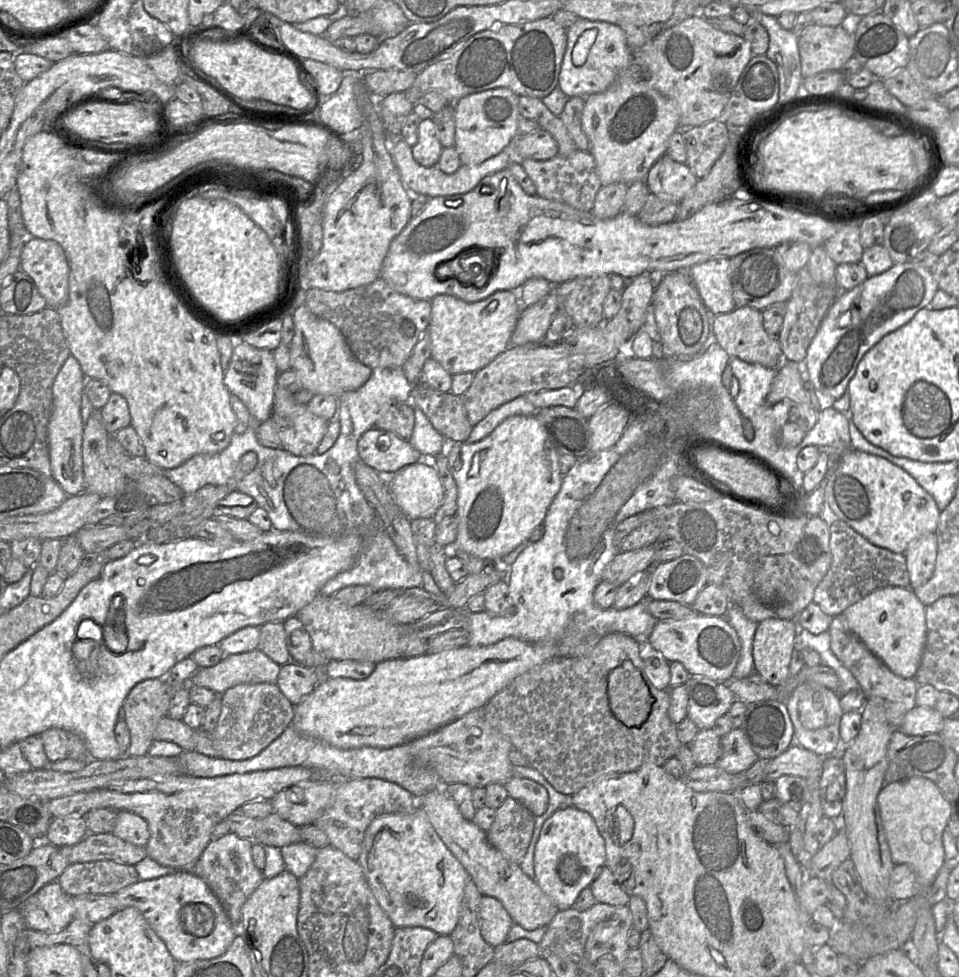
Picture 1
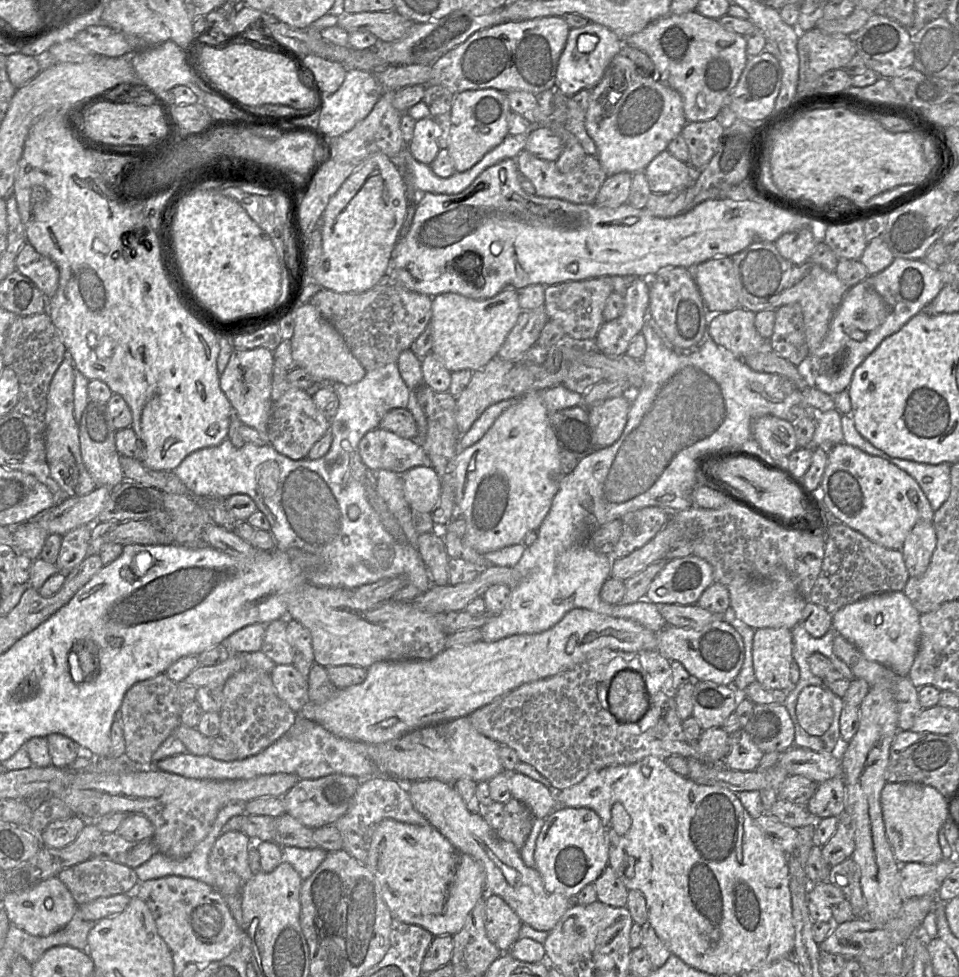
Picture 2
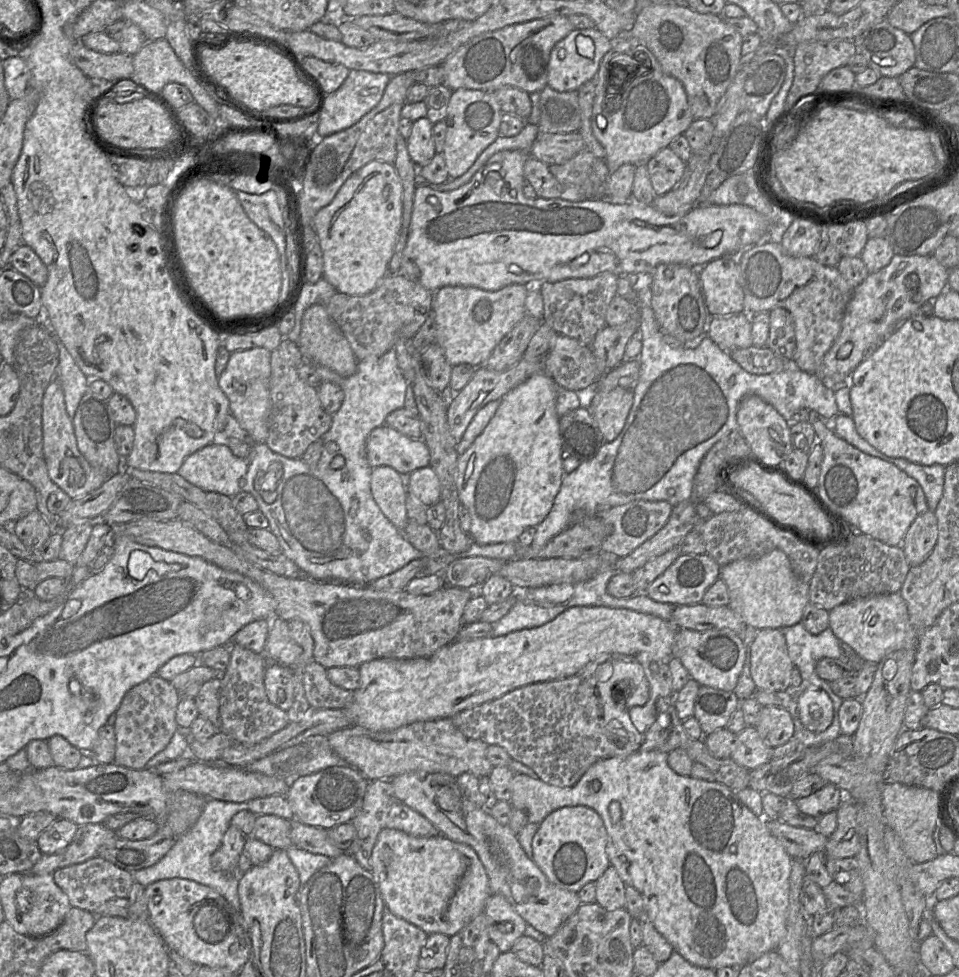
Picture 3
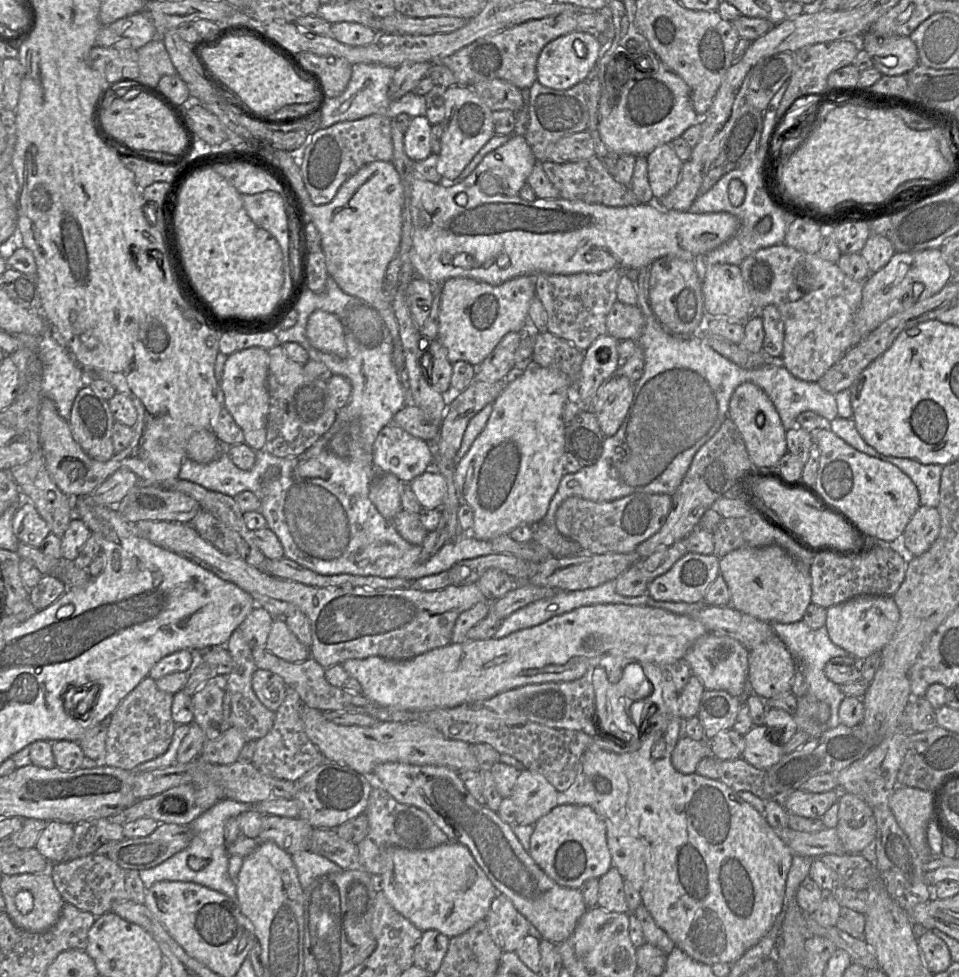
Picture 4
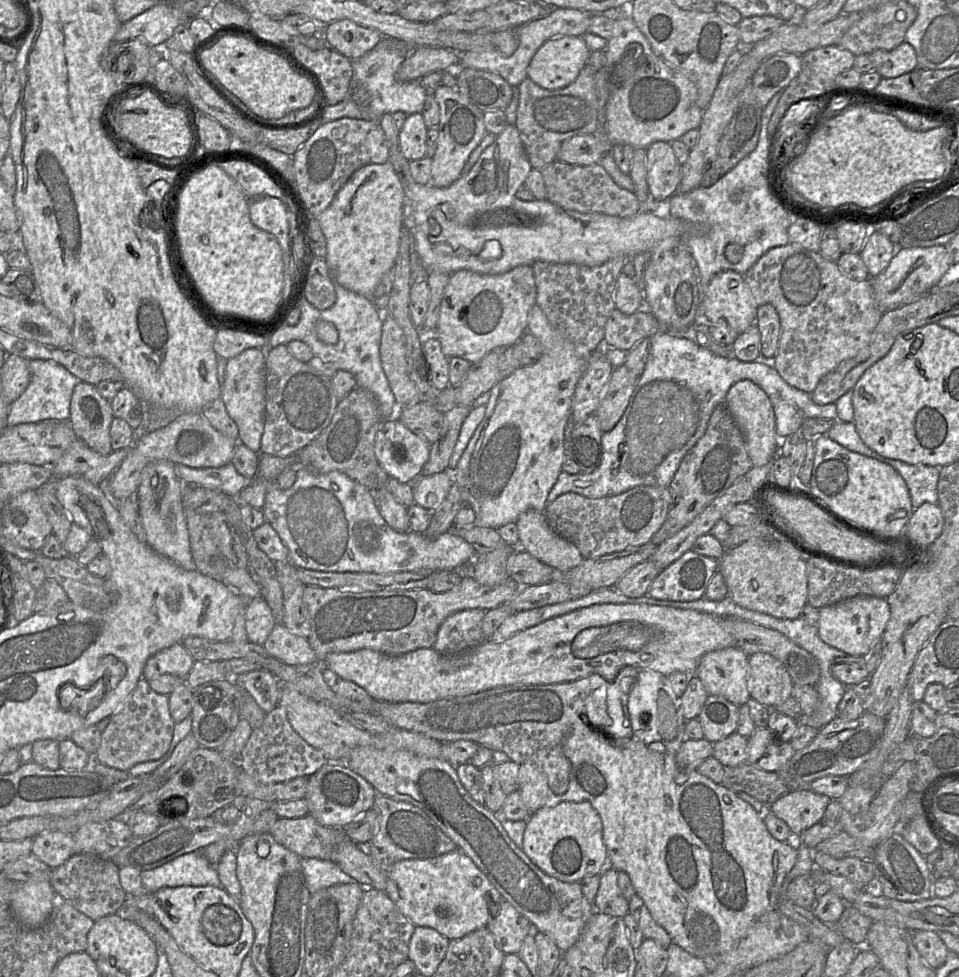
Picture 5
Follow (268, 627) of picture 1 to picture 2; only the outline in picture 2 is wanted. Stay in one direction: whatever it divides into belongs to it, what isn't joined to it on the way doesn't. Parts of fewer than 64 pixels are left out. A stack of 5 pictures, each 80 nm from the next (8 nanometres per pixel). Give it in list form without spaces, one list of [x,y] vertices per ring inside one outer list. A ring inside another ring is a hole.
[[[278,619],[265,626],[261,652],[276,665],[293,663],[293,649],[286,634],[287,619]]]

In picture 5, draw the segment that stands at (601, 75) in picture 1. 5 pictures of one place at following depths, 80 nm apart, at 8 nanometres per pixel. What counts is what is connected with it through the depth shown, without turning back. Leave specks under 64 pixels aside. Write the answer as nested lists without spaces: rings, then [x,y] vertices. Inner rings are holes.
[[[583,36],[553,37],[533,56],[527,77],[548,90],[564,88],[577,78],[590,53]]]

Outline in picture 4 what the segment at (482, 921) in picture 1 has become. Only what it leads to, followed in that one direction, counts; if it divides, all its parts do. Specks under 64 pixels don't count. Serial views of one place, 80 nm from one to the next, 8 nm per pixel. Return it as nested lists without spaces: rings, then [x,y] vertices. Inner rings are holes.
[[[498,893],[486,915],[489,933],[502,952],[515,951],[528,934],[530,922],[505,895]]]

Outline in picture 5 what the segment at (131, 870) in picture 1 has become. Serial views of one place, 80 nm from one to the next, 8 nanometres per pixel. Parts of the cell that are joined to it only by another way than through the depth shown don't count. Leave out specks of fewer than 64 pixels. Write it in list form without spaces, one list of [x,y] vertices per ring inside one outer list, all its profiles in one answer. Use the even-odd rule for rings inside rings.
[[[74,853],[62,865],[51,871],[54,891],[93,921],[119,912],[129,896],[119,879],[119,867],[111,860],[95,854]]]

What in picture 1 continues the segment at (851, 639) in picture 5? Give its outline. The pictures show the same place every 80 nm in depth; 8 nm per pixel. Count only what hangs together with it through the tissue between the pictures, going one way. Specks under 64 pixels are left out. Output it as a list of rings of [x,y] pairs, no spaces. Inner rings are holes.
[[[889,586],[878,589],[842,614],[851,631],[880,658],[889,669],[903,678],[914,678],[926,643],[926,606],[910,588]]]

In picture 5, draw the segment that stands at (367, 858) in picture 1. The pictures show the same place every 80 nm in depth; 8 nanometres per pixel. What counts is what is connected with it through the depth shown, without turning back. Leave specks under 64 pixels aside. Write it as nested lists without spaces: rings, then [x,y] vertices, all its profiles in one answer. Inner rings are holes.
[[[460,849],[432,859],[394,863],[386,872],[384,892],[414,926],[433,928],[449,940],[487,928],[503,900],[487,876]]]

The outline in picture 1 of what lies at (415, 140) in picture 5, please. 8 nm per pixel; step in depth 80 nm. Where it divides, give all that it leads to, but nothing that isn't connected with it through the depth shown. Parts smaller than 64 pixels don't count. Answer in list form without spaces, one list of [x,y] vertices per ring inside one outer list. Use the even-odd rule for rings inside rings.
[[[432,119],[422,120],[418,127],[417,143],[412,146],[415,161],[424,167],[437,166],[442,149]]]

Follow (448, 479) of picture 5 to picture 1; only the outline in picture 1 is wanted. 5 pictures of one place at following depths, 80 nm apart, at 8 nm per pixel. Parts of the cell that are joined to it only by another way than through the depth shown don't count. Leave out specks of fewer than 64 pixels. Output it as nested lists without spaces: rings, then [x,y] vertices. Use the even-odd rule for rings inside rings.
[[[418,461],[385,477],[393,501],[408,519],[434,517],[444,498],[443,486],[434,466]]]

